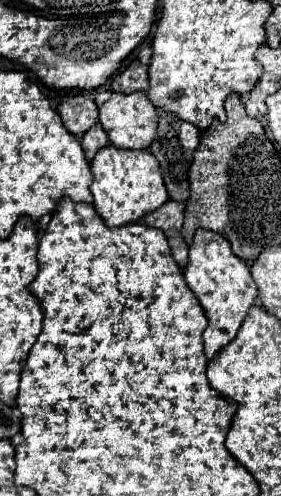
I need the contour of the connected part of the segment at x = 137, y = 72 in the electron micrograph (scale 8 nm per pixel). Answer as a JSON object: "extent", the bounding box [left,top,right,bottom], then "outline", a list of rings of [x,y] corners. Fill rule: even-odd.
{"extent":[112,60,148,92],"outline":[[[132,60],[124,70],[120,70],[120,74],[116,74],[112,78],[112,90],[116,92],[136,92],[148,90],[148,68],[144,64],[140,64],[138,60]]]}

